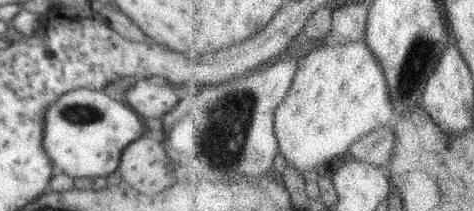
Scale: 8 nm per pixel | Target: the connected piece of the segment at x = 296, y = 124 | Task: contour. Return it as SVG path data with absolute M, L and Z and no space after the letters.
M365 37L353 44L339 44L328 40L303 55L293 88L278 109L275 128L278 128L280 153L286 158L289 166L300 171L300 174L305 174L307 170L315 170L317 166L341 158L376 128L392 125L396 120L397 113L391 100L391 89L385 68L381 60L375 56L375 52L369 48L369 42Z

